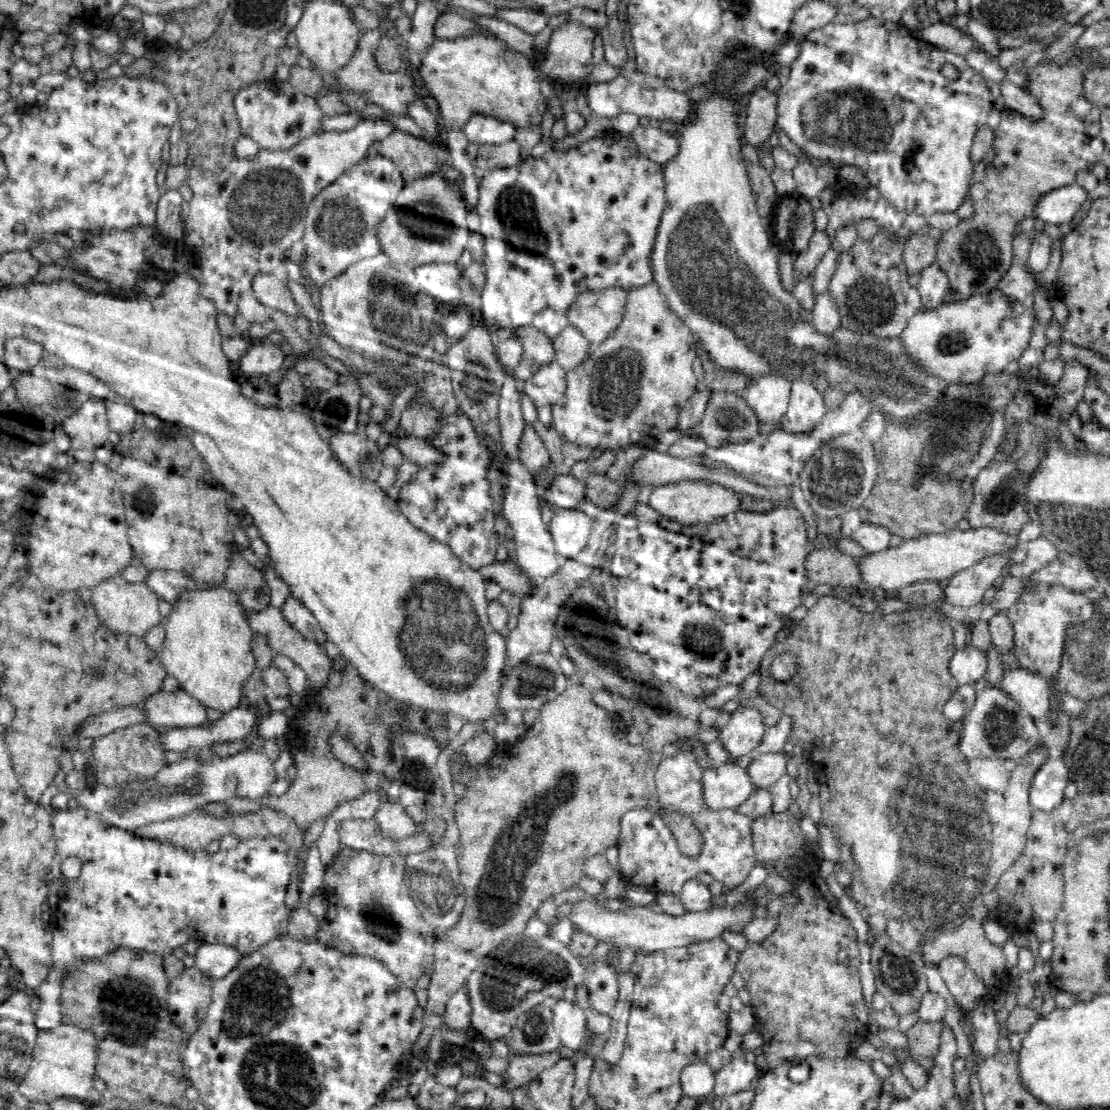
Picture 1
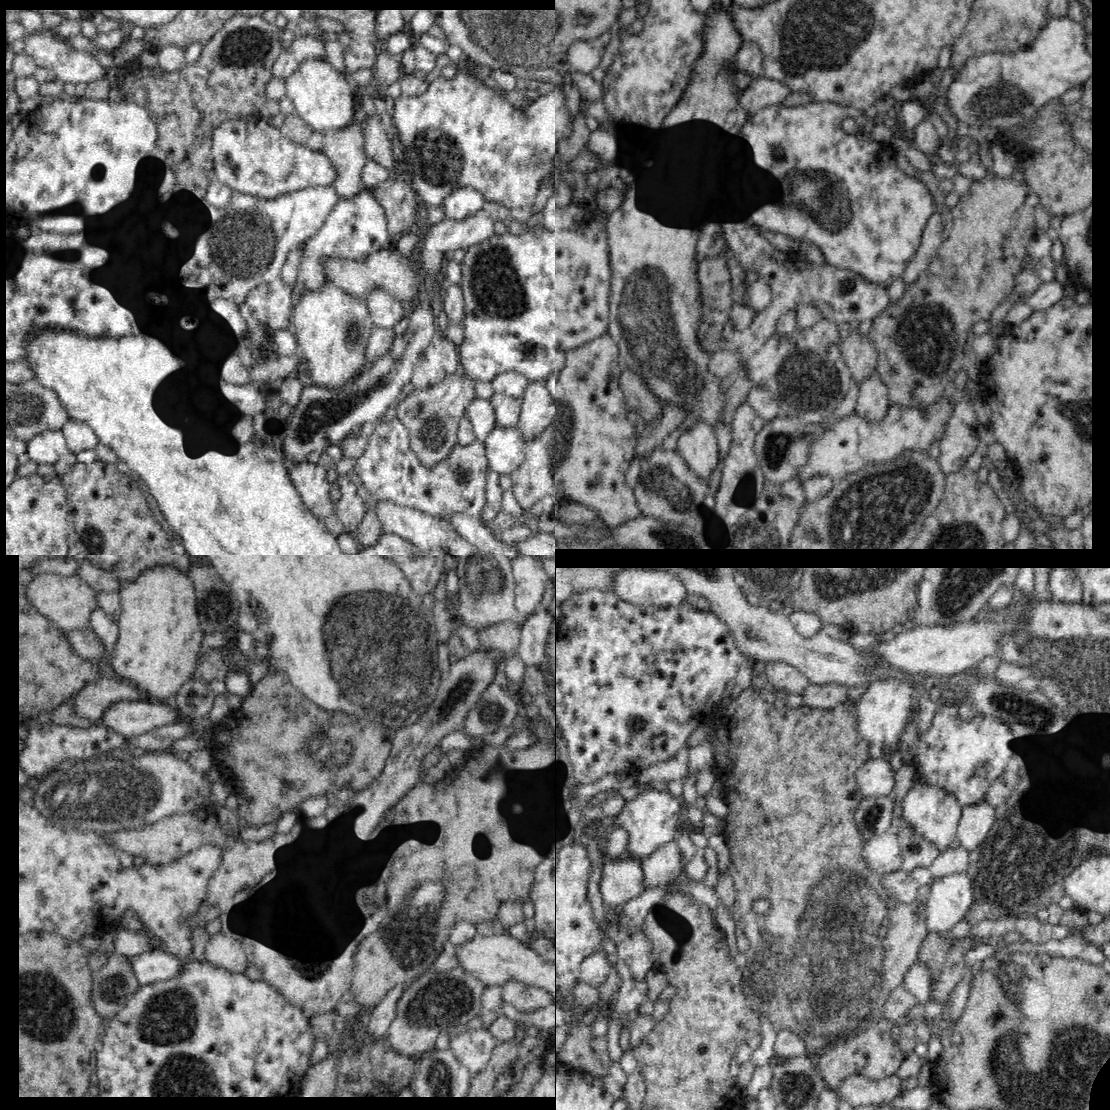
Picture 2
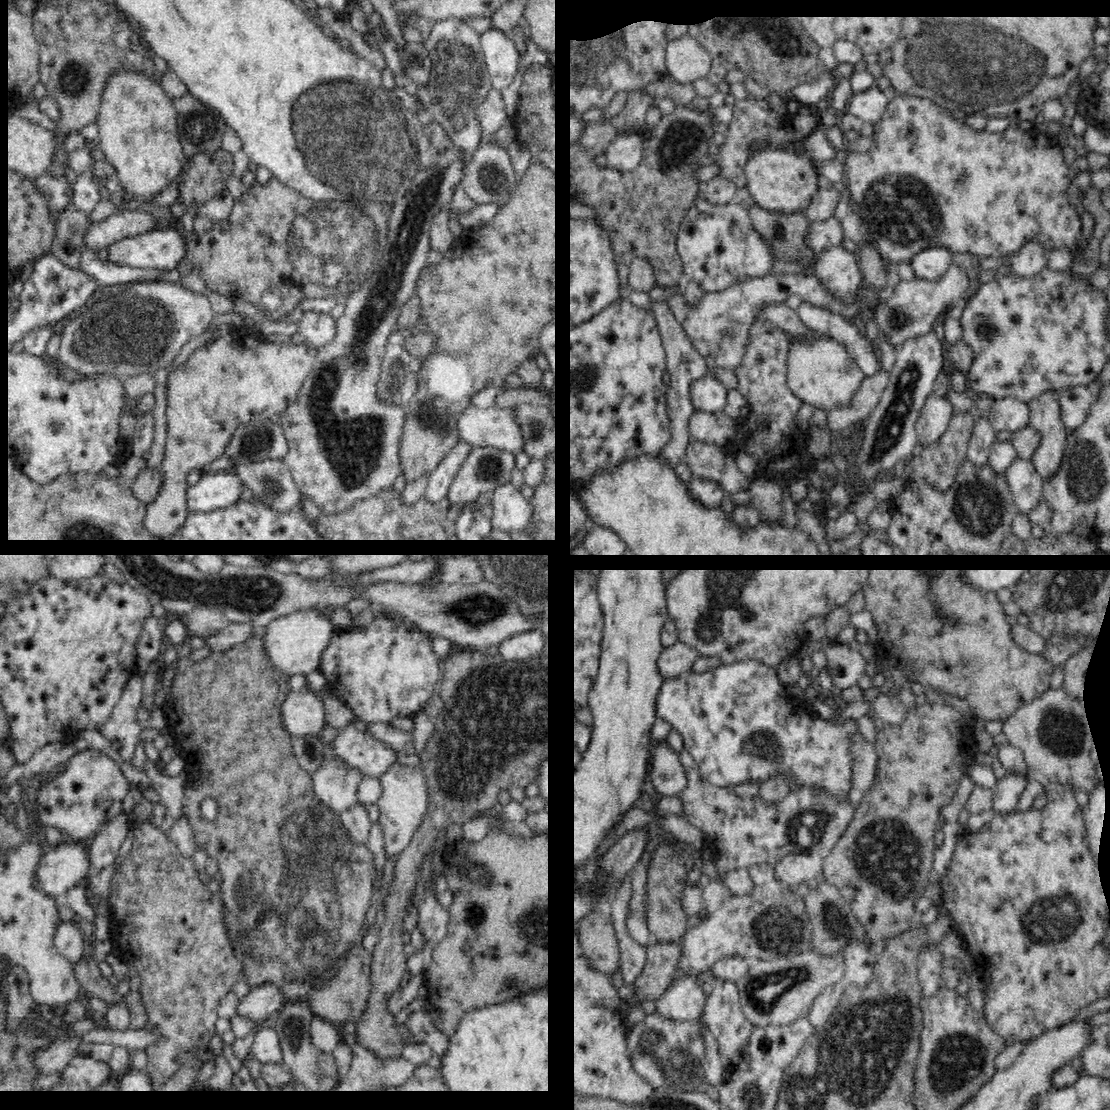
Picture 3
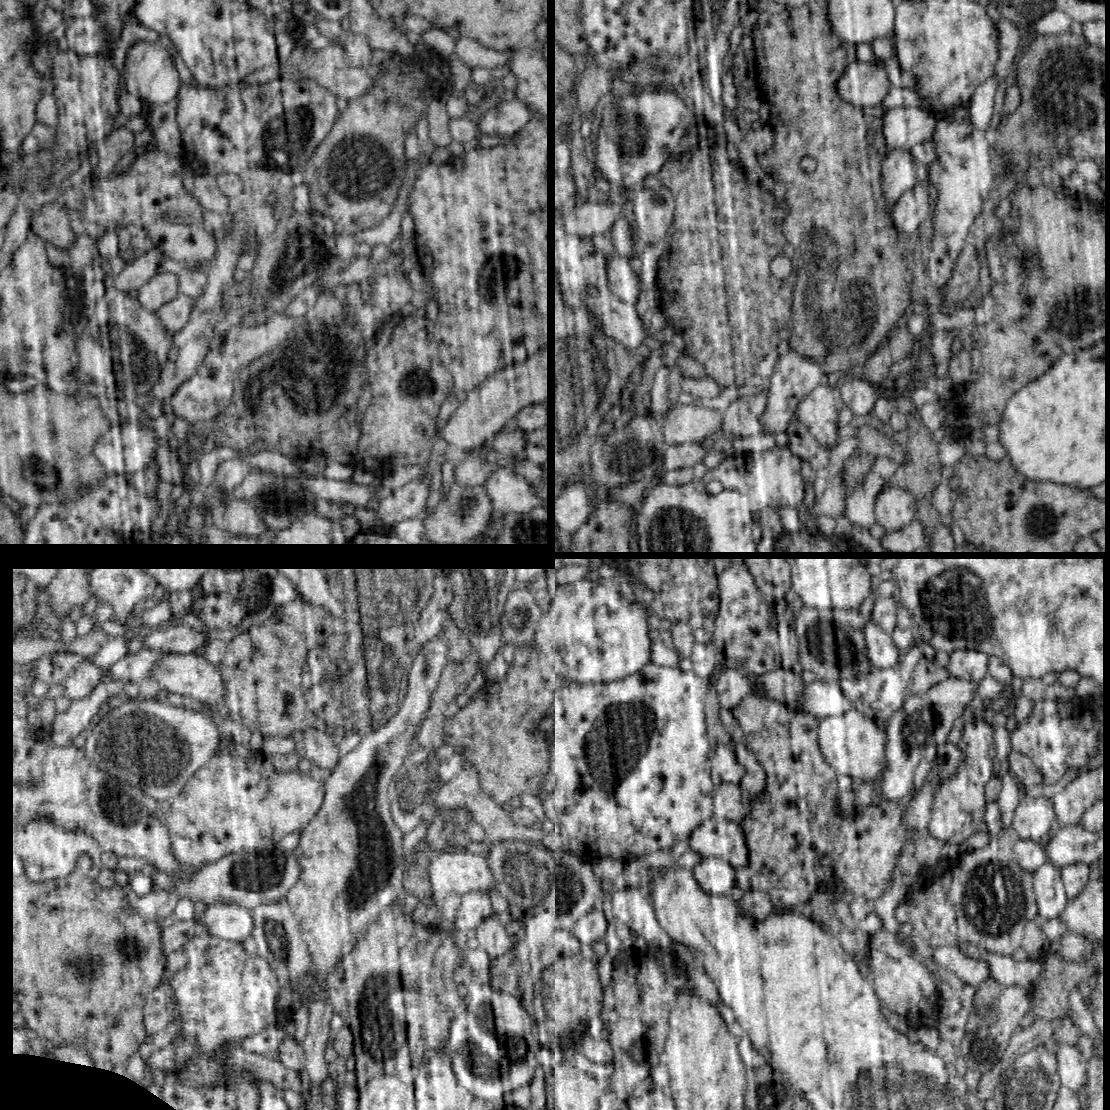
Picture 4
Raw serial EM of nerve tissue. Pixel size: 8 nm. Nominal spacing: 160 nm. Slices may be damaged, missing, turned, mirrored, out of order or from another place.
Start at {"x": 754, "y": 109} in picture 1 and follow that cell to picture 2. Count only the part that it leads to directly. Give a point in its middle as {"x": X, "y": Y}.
{"x": 711, "y": 243}

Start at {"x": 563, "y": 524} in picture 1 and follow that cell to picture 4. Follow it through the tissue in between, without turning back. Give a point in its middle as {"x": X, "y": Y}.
{"x": 1072, "y": 1067}

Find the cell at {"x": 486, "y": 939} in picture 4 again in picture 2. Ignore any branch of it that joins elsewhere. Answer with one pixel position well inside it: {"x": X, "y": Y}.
{"x": 474, "y": 1050}

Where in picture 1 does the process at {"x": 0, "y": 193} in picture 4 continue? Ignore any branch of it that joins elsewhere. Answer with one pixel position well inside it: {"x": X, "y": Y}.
{"x": 571, "y": 347}

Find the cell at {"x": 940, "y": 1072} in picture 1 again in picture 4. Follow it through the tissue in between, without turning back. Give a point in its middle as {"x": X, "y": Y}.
{"x": 895, "y": 507}

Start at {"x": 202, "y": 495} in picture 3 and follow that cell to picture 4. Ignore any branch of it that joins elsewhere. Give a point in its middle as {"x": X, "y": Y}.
{"x": 234, "y": 923}

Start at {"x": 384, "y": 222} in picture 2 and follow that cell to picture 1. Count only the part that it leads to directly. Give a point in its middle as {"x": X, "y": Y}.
{"x": 340, "y": 229}

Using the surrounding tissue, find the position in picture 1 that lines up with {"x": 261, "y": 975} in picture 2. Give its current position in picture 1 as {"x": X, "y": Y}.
{"x": 345, "y": 955}

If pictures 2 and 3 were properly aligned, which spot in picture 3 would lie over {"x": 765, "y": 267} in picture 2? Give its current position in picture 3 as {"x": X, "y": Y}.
{"x": 720, "y": 825}

